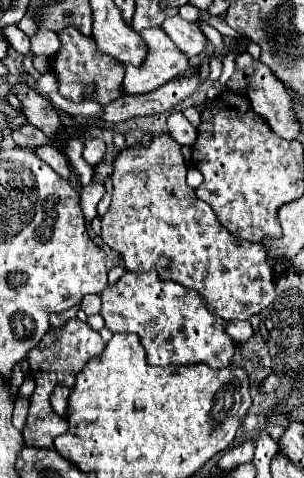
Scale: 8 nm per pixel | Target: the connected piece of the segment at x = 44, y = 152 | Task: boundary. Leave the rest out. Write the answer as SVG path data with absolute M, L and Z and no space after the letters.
M44 145L44 147L38 147L36 149L36 155L48 163L62 179L68 181L68 163L64 163L64 155L54 147L54 145Z

